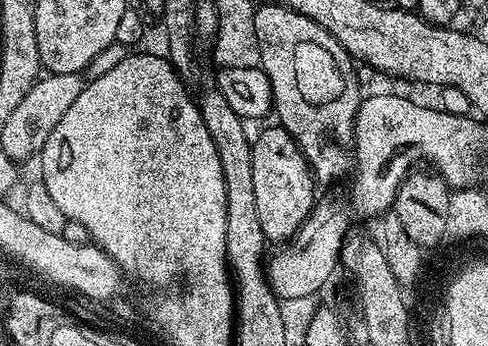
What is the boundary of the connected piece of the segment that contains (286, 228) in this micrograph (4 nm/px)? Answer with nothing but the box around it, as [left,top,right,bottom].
[251,126,315,242]

